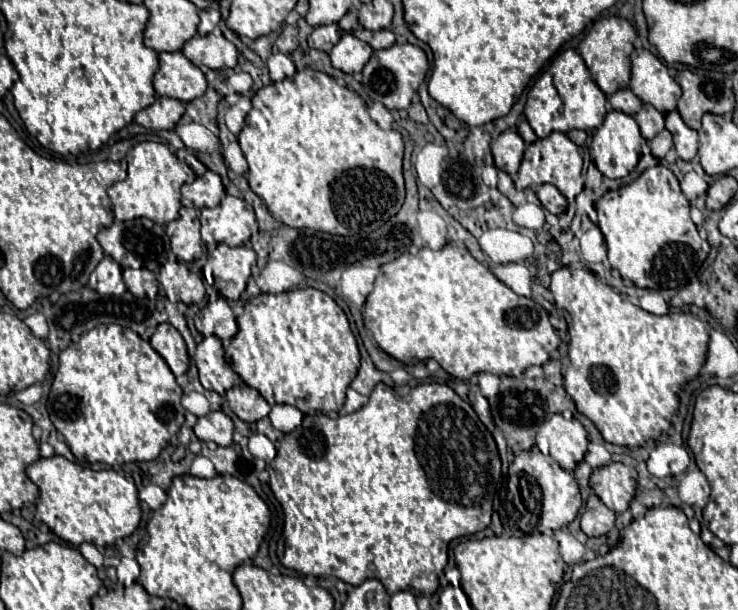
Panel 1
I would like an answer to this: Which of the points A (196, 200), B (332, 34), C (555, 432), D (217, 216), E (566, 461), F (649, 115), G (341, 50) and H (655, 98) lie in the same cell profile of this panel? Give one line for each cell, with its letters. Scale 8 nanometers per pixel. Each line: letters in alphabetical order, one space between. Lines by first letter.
A
B
C E
D
F
G
H

